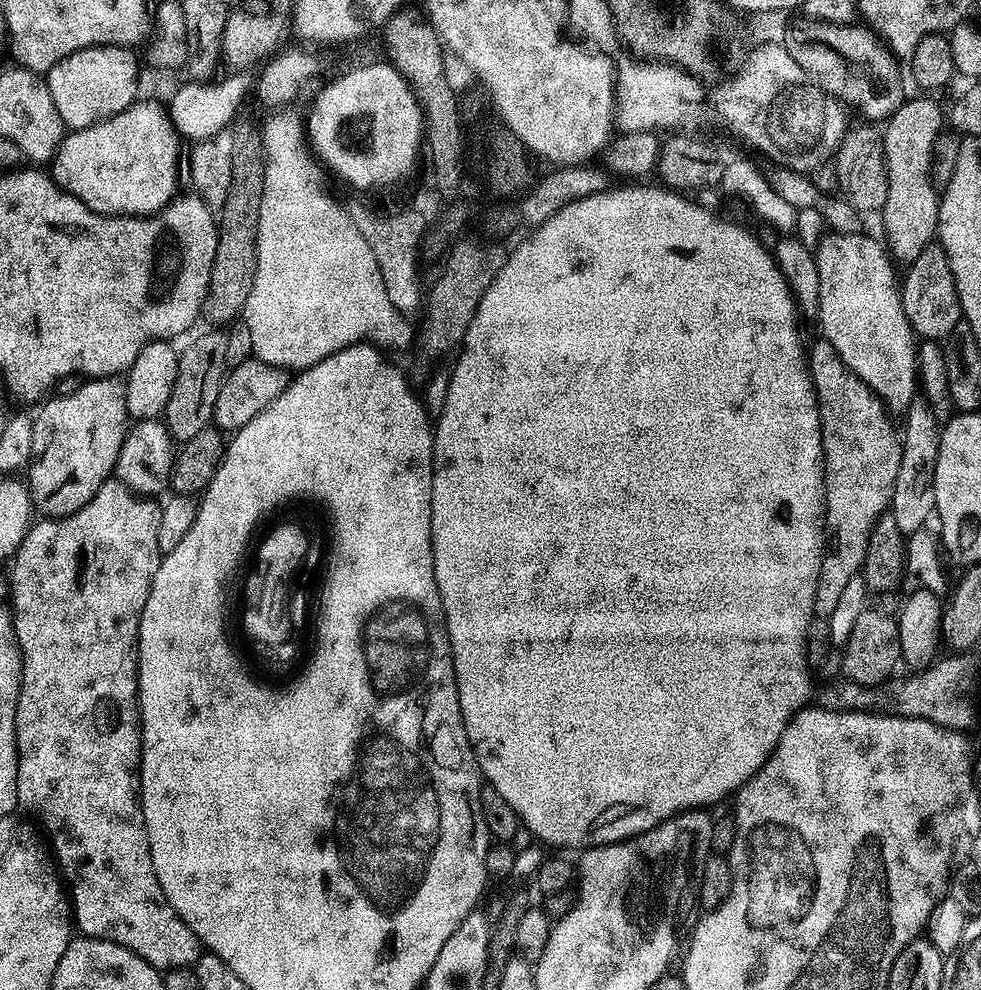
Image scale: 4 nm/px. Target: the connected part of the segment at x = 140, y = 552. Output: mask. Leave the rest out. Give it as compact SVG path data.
M109 478L107 482L98 490L98 494L94 494L94 498L90 498L90 502L86 502L86 506L82 506L82 510L78 510L69 516L59 518L40 518L35 521L25 534L24 540L18 546L16 553L10 560L12 572L10 571L10 615L12 625L16 631L16 641L20 647L20 657L24 659L22 666L22 678L20 679L20 697L18 698L18 706L16 707L16 753L20 755L18 758L18 782L16 783L16 799L21 809L25 808L28 812L33 812L38 819L44 820L43 831L49 832L52 835L52 844L56 847L54 851L55 859L58 861L59 871L62 873L63 879L70 885L70 903L74 913L74 924L83 935L90 936L94 939L112 940L114 943L121 944L126 950L132 951L136 955L140 955L150 966L159 970L167 970L170 968L192 968L196 961L202 955L202 945L200 939L192 933L190 926L186 926L186 922L182 922L182 918L174 910L174 906L170 906L170 902L166 898L166 894L162 894L162 886L158 886L158 878L154 874L154 862L150 858L150 842L148 835L144 829L144 815L140 809L140 687L136 681L136 643L138 642L138 630L140 629L140 619L142 618L142 610L146 606L146 598L150 598L150 590L154 582L154 574L158 574L158 566L162 559L162 553L158 546L158 522L160 521L160 504L155 499L145 498L143 495L137 494L131 488L120 483L115 478Z

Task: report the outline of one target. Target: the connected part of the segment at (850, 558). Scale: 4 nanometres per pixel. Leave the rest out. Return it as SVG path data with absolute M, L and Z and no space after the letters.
M823 338L817 339L816 345L811 345L810 351L807 353L808 372L812 376L814 382L814 390L816 391L816 401L820 403L820 437L822 438L822 450L824 451L824 522L826 525L826 547L824 549L824 561L822 562L822 570L818 574L818 590L814 594L814 613L817 617L829 618L834 613L834 606L838 603L838 598L848 585L850 578L861 575L861 568L866 558L867 542L870 538L871 530L876 520L885 513L892 502L892 491L894 490L894 482L898 478L898 466L902 466L902 440L898 435L898 428L892 425L893 417L890 415L884 403L872 393L870 386L866 386L866 382L862 382L850 371L846 366L846 362L842 362L842 358L834 350L834 346L830 346L830 342Z

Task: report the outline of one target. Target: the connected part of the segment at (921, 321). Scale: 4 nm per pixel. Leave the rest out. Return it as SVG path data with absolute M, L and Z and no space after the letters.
M938 242L927 244L907 265L905 274L902 276L900 297L904 303L906 318L917 337L925 340L943 341L952 333L954 326L960 319L960 303L958 302L958 290L954 286L954 274L950 270L950 262Z

